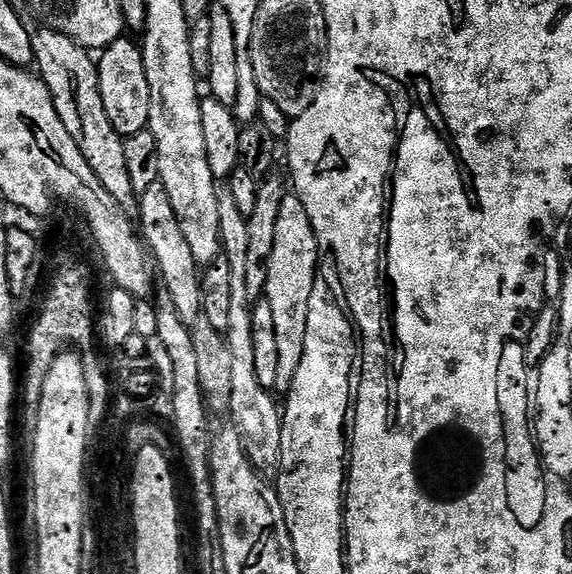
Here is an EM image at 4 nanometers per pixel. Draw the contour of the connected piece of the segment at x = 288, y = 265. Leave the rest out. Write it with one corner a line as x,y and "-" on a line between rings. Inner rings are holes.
285,195
282,199
282,207
278,210
274,252
270,254
268,282
264,288
264,297
270,303
270,312
274,314
274,335
278,339
278,383
276,389
280,391
287,391
291,387
294,375
298,371
298,363
302,363
304,344
306,343
306,323
310,319
310,295
314,291
319,263
320,248
316,242
314,227
310,223
310,215
306,215
306,207
302,207
300,197

